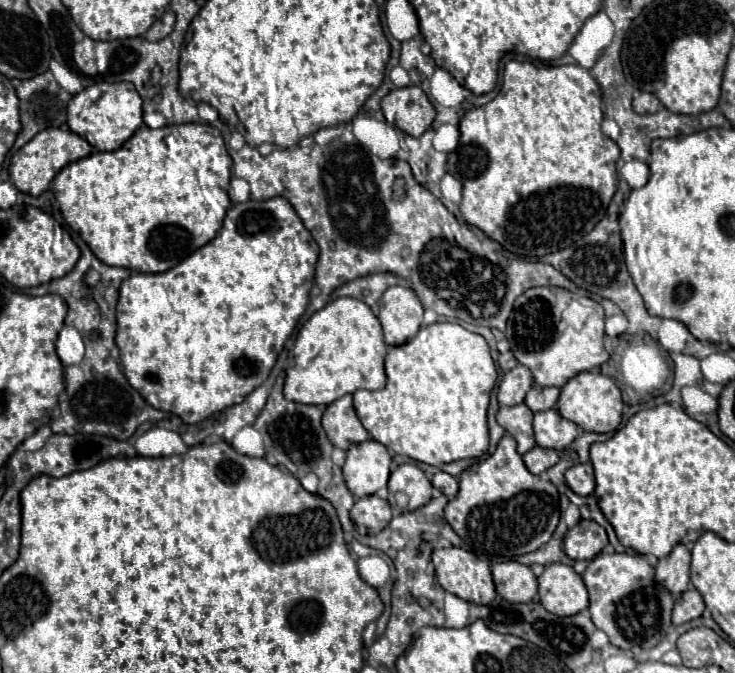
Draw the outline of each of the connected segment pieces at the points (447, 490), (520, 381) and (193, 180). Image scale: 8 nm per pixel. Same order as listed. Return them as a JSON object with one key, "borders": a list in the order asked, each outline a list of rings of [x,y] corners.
{"borders":[[[[438,471],[434,477],[432,477],[432,485],[436,489],[440,489],[448,499],[452,499],[456,493],[458,493],[458,479],[444,473],[444,471]]],[[[516,365],[508,373],[504,373],[498,387],[500,405],[518,405],[524,401],[528,389],[532,387],[532,373],[526,371],[524,365]]],[[[182,123],[180,127],[168,125],[168,127],[162,127],[162,129],[150,129],[150,127],[142,125],[120,149],[116,149],[116,151],[94,151],[88,157],[66,165],[66,169],[62,169],[54,177],[52,191],[56,195],[56,201],[60,203],[60,211],[62,211],[64,221],[90,245],[92,253],[102,263],[114,265],[114,267],[126,267],[126,269],[134,269],[134,271],[142,271],[142,273],[162,273],[162,271],[172,269],[174,265],[178,265],[188,255],[192,255],[196,249],[200,249],[202,245],[206,245],[208,241],[212,241],[216,237],[216,233],[222,227],[222,219],[224,219],[224,215],[230,207],[230,199],[228,199],[230,177],[232,177],[232,159],[226,151],[224,139],[222,139],[222,135],[216,127],[212,127],[208,123]]]]}

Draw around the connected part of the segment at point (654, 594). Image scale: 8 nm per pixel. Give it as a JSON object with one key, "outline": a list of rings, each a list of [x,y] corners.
{"outline":[[[598,553],[582,573],[590,593],[592,623],[602,629],[618,649],[652,649],[662,639],[662,627],[670,625],[672,595],[654,581],[654,569],[640,555]]]}

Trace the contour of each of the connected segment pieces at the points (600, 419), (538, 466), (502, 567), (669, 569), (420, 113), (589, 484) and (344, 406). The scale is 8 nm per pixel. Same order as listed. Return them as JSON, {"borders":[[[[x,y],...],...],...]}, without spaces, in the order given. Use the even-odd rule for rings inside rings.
{"borders":[[[[582,371],[560,389],[558,411],[562,417],[576,423],[584,431],[610,433],[616,431],[622,421],[622,395],[612,377],[606,377],[600,371]]],[[[536,445],[536,447],[530,449],[522,459],[524,459],[524,463],[526,463],[526,467],[528,467],[530,473],[540,475],[542,471],[546,471],[546,469],[550,469],[552,465],[558,463],[558,453],[556,453],[554,449],[542,449],[542,447]]],[[[518,561],[494,563],[492,577],[498,595],[510,603],[526,603],[536,597],[538,583],[528,565],[522,565]]],[[[676,545],[670,555],[658,559],[656,581],[666,587],[674,597],[684,593],[690,583],[690,551],[686,545]]],[[[416,85],[392,89],[382,99],[382,113],[390,125],[412,137],[420,137],[436,117],[430,99]]],[[[590,463],[574,465],[566,471],[568,487],[578,495],[590,495],[594,491],[594,471]]],[[[344,395],[326,407],[322,415],[322,427],[330,443],[344,451],[352,443],[362,443],[368,439],[368,431],[362,427],[354,413],[352,395]]]]}

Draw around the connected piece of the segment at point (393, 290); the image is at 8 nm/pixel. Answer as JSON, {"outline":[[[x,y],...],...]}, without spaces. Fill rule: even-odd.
{"outline":[[[388,287],[380,299],[378,313],[386,345],[402,345],[410,341],[422,325],[422,313],[422,303],[410,287]]]}

